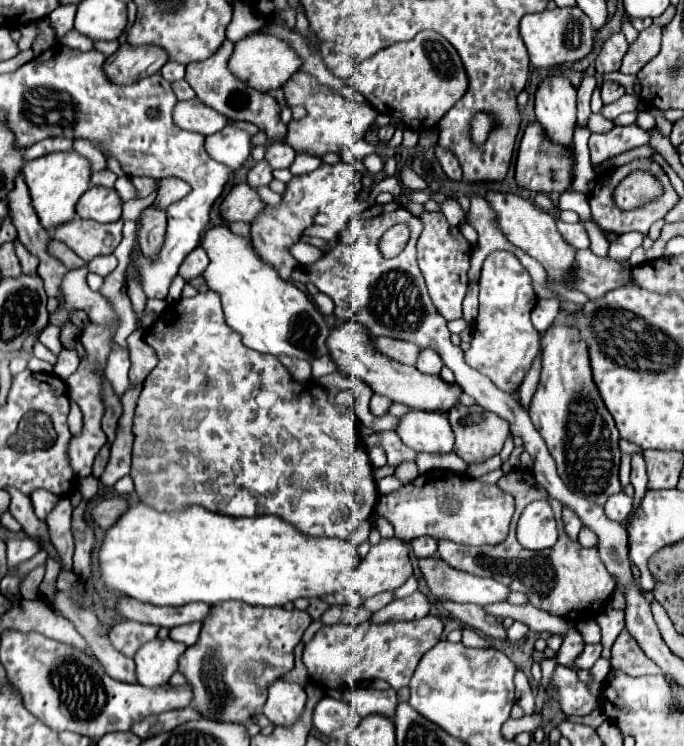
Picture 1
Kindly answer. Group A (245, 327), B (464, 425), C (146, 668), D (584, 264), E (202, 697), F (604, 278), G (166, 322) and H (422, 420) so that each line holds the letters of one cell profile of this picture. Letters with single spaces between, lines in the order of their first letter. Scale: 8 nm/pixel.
A
B
C
D F
E
G
H

